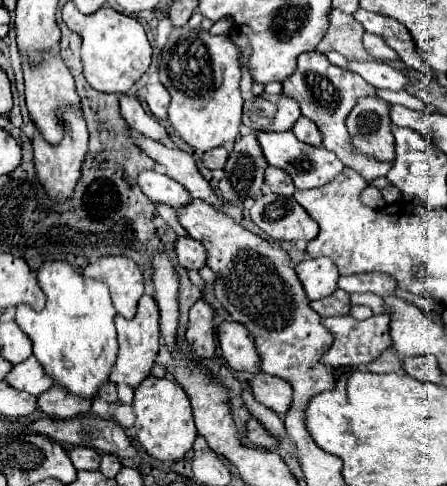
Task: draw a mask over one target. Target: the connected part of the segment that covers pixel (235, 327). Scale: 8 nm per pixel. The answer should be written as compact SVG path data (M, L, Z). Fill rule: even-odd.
M222 322L222 326L218 328L218 344L222 348L222 356L228 362L230 368L240 370L240 372L260 372L260 356L258 350L254 346L254 336L238 322Z

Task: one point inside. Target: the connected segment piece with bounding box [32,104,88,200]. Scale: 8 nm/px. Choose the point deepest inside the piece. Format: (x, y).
(58, 166)

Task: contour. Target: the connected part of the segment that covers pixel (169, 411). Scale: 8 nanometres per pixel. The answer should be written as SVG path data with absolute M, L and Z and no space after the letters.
M148 376L146 380L142 380L140 386L134 388L134 414L136 414L136 422L134 422L134 430L136 430L136 438L142 444L142 448L158 458L158 460L180 460L184 458L184 454L192 448L198 432L192 420L192 408L190 408L190 400L186 396L186 392L180 388L180 384L172 382L170 378L156 378L156 376Z

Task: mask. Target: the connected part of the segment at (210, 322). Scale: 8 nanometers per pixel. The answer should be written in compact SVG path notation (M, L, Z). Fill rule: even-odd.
M198 300L190 308L186 340L198 358L214 356L214 348L216 348L216 344L214 344L214 308L208 302Z

